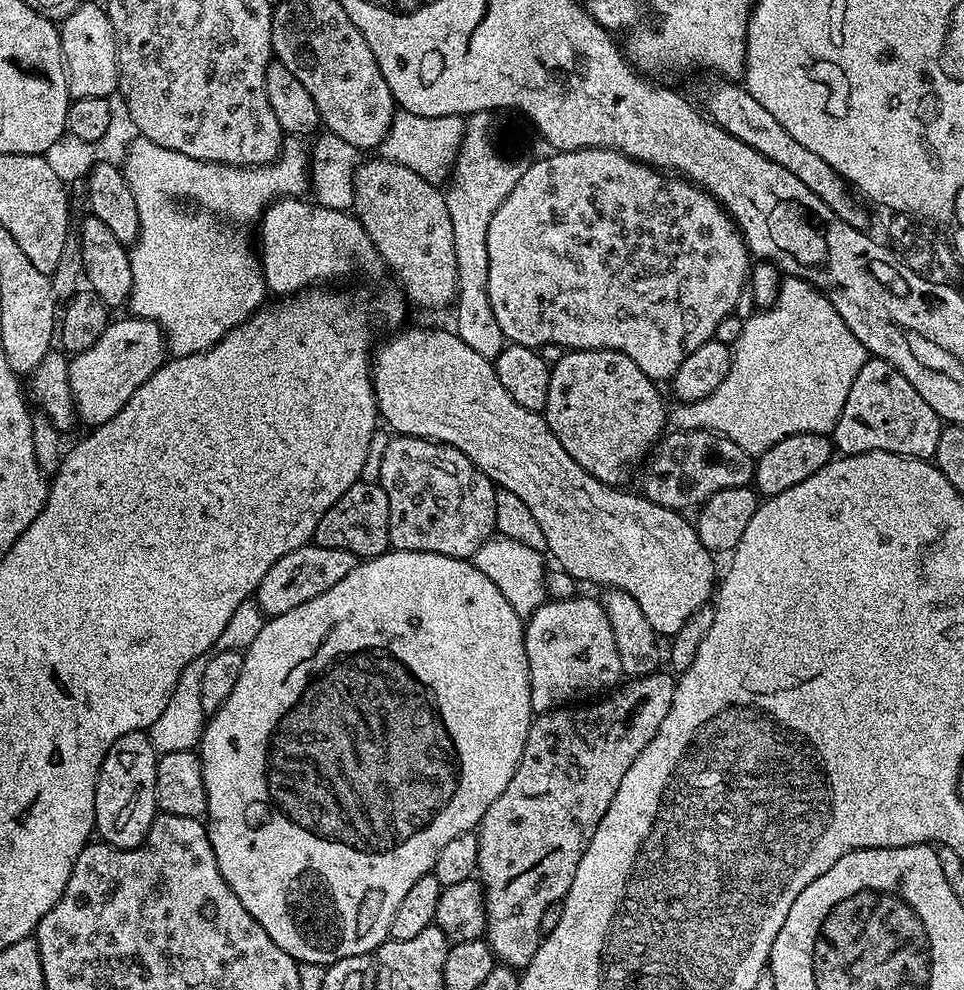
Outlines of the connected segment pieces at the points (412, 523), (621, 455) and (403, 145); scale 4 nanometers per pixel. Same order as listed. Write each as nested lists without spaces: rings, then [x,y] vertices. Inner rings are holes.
[[[393,435],[386,446],[386,454],[382,454],[382,470],[378,483],[386,490],[386,498],[390,502],[390,538],[388,542],[395,551],[429,552],[430,554],[442,554],[463,560],[471,558],[478,550],[478,546],[482,546],[482,542],[492,539],[496,532],[494,506],[496,505],[497,485],[492,483],[489,476],[482,474],[482,470],[478,470],[474,466],[474,462],[470,462],[470,458],[466,458],[466,454],[462,454],[456,448],[451,448],[449,444],[439,444],[436,440],[423,440],[417,436]]]
[[[568,350],[561,356],[548,374],[543,418],[582,470],[603,484],[619,485],[647,461],[665,435],[666,408],[664,412],[659,387],[621,352]]]
[[[400,110],[392,119],[390,130],[378,152],[383,159],[398,162],[414,170],[414,174],[440,186],[449,179],[451,170],[455,166],[456,155],[459,154],[460,144],[463,142],[464,125],[465,121],[458,116],[426,118]]]

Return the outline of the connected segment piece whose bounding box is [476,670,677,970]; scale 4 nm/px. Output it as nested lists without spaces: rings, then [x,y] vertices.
[[[661,670],[649,676],[629,679],[628,685],[625,683],[619,690],[613,691],[595,702],[585,703],[583,707],[555,708],[553,712],[541,712],[533,719],[526,738],[526,746],[522,750],[522,758],[514,770],[514,778],[506,786],[506,790],[502,790],[502,794],[498,794],[498,798],[492,803],[490,810],[486,810],[486,814],[478,825],[478,862],[476,866],[478,879],[484,889],[484,909],[488,915],[486,939],[501,965],[522,970],[534,958],[542,939],[540,927],[542,926],[542,914],[546,914],[546,906],[559,904],[567,896],[570,886],[574,882],[574,874],[578,870],[578,862],[582,862],[582,854],[586,854],[586,846],[590,846],[590,838],[594,838],[594,830],[598,830],[598,822],[602,822],[606,810],[610,810],[610,802],[614,802],[614,794],[618,794],[618,786],[622,786],[622,777],[625,776],[626,770],[630,770],[630,762],[634,762],[634,758],[638,758],[638,754],[642,754],[642,750],[646,750],[650,738],[654,738],[654,734],[658,734],[658,726],[662,726],[666,714],[670,714],[670,702],[674,702],[676,682],[677,677],[671,671]]]

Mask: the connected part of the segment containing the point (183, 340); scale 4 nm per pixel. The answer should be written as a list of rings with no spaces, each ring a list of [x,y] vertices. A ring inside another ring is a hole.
[[[136,138],[129,146],[122,159],[122,171],[138,206],[140,229],[128,253],[132,289],[127,307],[131,315],[152,320],[163,328],[166,348],[172,356],[189,356],[213,348],[227,332],[246,322],[265,303],[264,269],[257,253],[256,256],[252,253],[240,224],[255,225],[272,201],[296,198],[309,191],[310,156],[305,145],[303,148],[300,144],[303,143],[299,139],[289,139],[273,164],[258,168],[235,168],[233,164],[186,158],[178,150],[159,148],[143,138]],[[188,200],[200,208],[184,208]]]

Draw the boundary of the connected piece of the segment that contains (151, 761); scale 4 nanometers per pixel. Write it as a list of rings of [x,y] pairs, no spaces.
[[[144,732],[122,734],[114,746],[106,754],[100,767],[96,793],[94,794],[94,810],[96,811],[95,831],[103,843],[109,844],[113,850],[127,850],[137,848],[148,836],[153,820],[158,815],[156,807],[156,761],[158,753],[149,742]]]

